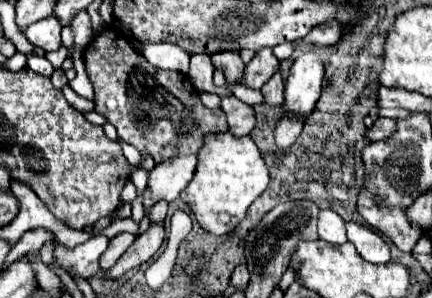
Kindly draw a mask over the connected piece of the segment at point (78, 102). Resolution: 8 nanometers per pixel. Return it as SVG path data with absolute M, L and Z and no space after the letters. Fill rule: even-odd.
M69 84L64 86L64 88L62 89L62 93L64 94L69 104L81 113L86 113L94 110L94 102L78 96L71 89Z

